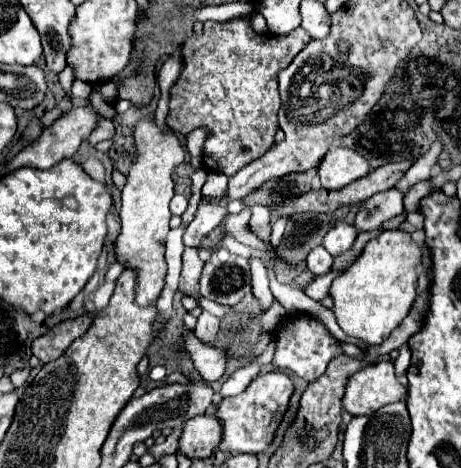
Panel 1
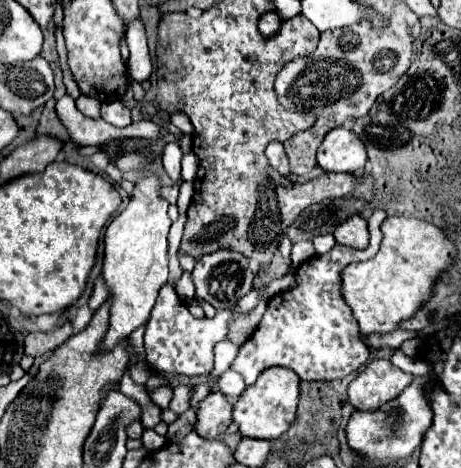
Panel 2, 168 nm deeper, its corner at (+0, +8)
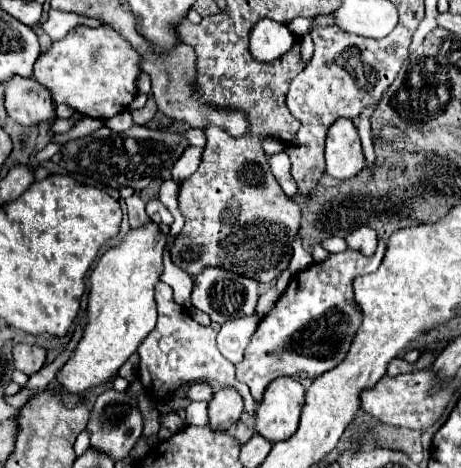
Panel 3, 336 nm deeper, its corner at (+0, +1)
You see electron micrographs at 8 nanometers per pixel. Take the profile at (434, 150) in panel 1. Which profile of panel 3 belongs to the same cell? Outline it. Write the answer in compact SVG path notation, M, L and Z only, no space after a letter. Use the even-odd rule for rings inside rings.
M379 241L377 251L371 257L345 249L343 253L329 255L325 261L313 263L291 277L285 293L261 319L249 347L245 349L245 359L235 365L237 379L249 385L255 401L261 401L265 387L281 375L315 379L345 359L351 339L361 323L361 311L353 299L351 283L357 275L373 273L383 255L383 241Z

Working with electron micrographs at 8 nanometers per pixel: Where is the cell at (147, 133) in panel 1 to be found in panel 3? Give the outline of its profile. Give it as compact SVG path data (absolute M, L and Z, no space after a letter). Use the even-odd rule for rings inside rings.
M155 221L131 227L121 243L107 249L93 269L89 293L89 321L71 359L57 373L59 383L69 393L83 393L101 385L137 351L139 343L155 329L155 287L163 275L165 235Z

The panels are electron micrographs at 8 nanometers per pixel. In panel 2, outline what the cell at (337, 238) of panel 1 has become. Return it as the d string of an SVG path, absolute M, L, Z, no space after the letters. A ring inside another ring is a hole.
M351 216L351 220L345 220L335 230L335 240L339 244L351 246L351 248L367 248L367 244L369 244L367 220L361 216Z

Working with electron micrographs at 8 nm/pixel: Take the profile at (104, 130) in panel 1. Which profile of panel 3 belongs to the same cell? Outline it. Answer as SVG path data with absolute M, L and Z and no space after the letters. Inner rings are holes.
M75 111L73 117L69 117L69 119L57 119L55 125L53 125L53 129L55 129L55 133L67 133L69 129L75 127L75 121L79 121L79 119L83 119L83 115Z

